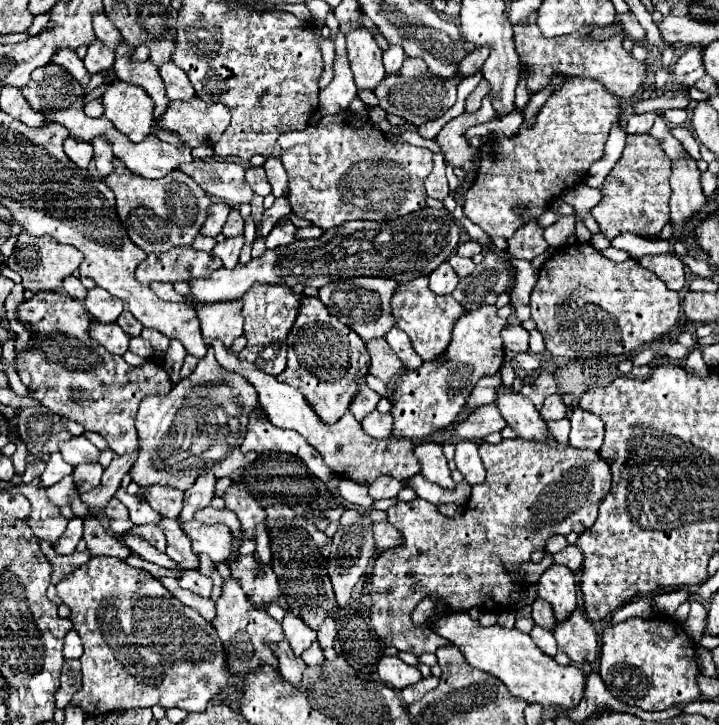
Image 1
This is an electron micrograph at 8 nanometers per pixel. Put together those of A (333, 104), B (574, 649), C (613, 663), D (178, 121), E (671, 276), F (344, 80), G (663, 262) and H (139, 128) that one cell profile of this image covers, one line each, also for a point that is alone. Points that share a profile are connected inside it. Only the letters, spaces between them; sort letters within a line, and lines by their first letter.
A F
B
C
D
E G
H

